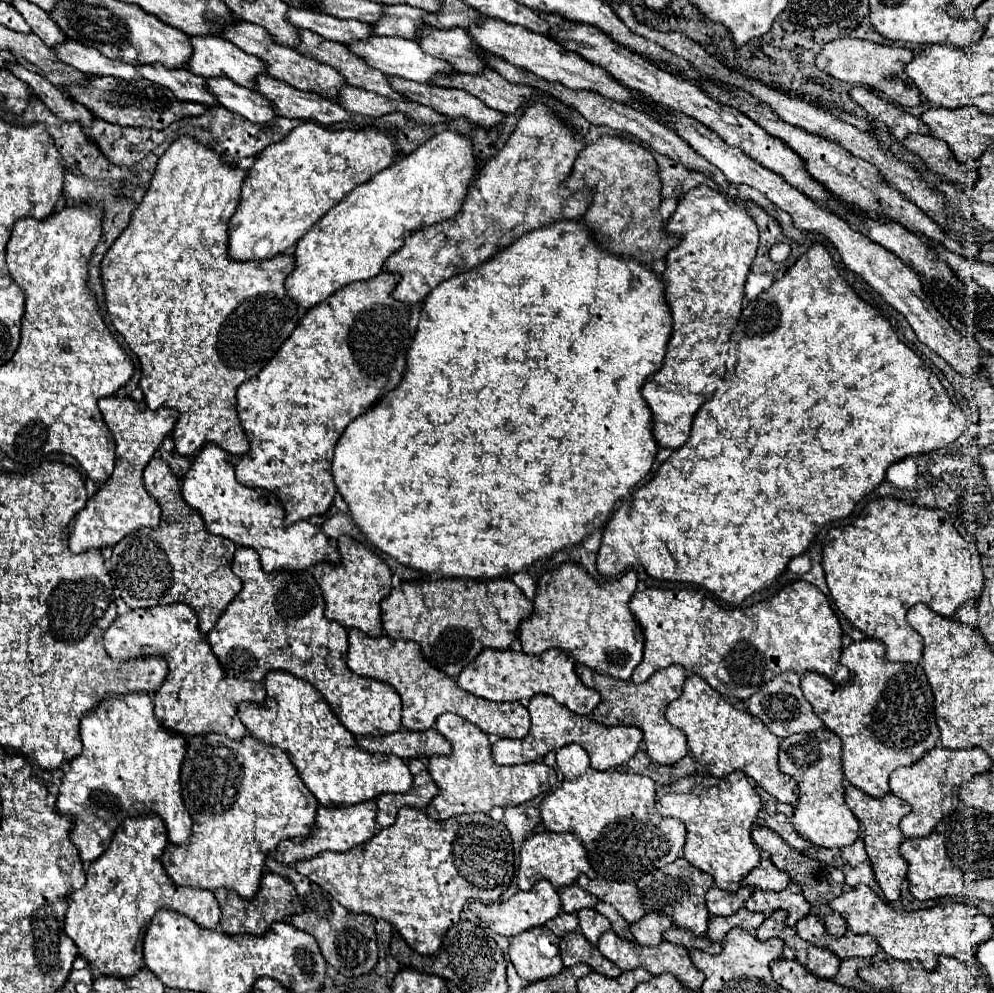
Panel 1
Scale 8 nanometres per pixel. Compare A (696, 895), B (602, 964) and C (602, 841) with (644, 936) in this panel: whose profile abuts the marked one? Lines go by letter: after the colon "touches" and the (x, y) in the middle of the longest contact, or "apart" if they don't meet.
A: touches (662, 914)
B: apart
C: apart

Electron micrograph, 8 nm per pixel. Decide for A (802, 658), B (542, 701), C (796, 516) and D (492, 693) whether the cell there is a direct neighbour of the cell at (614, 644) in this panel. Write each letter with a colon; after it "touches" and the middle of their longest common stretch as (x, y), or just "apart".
A: touches (640, 628)
B: apart
C: touches (620, 573)
D: touches (551, 648)

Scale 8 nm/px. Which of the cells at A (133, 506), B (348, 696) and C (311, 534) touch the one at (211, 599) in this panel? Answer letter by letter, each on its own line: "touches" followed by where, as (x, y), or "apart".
A: touches (153, 497)
B: touches (235, 596)
C: touches (202, 517)

